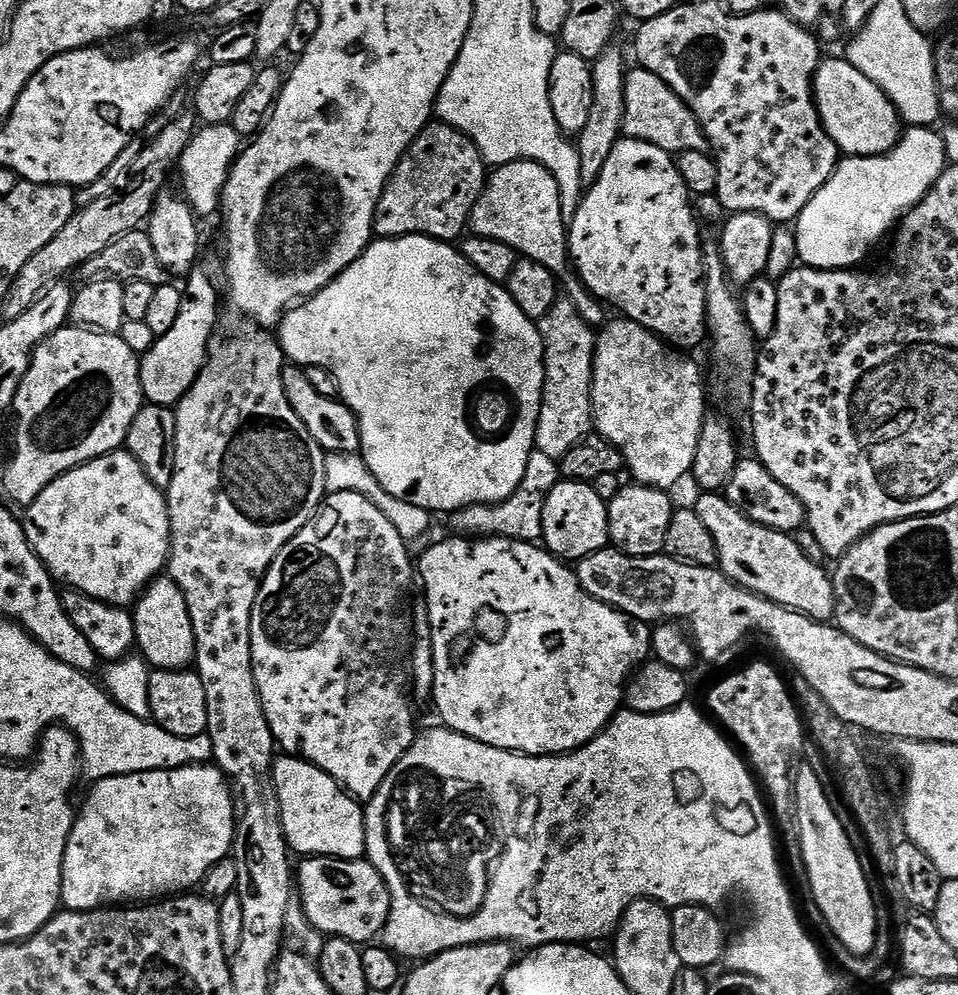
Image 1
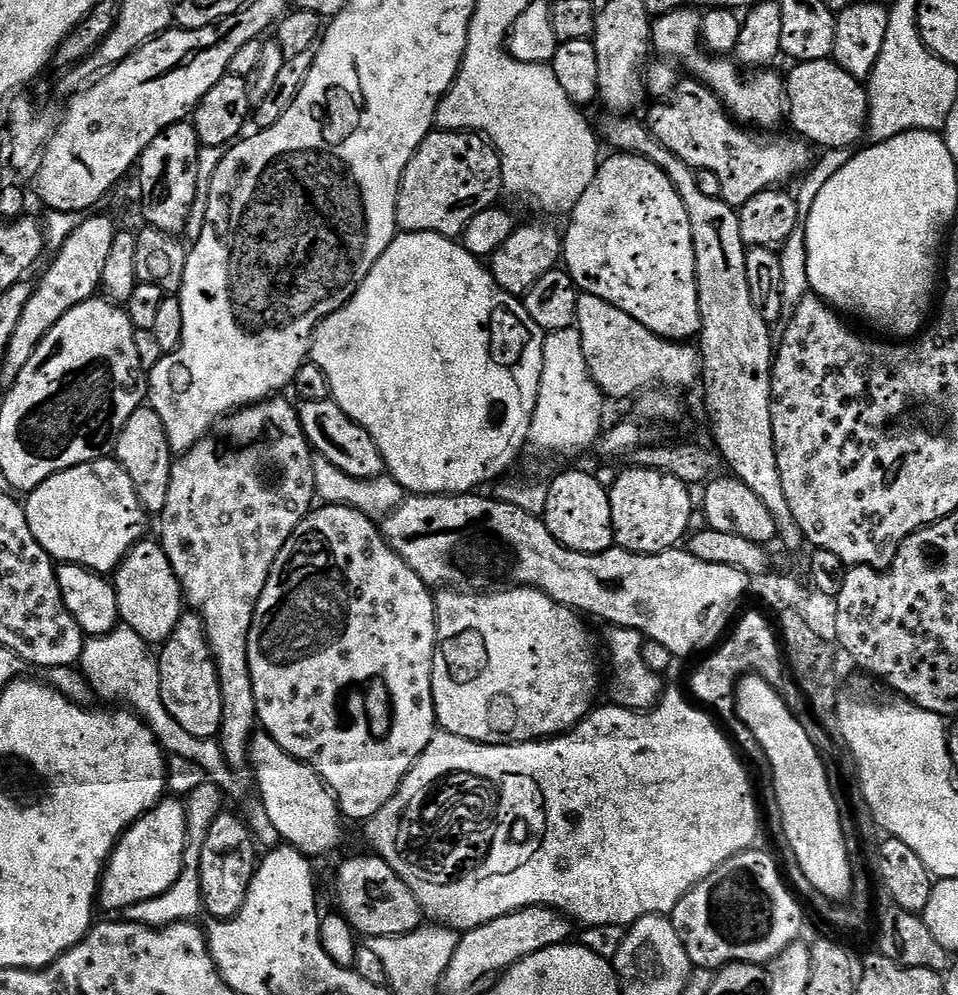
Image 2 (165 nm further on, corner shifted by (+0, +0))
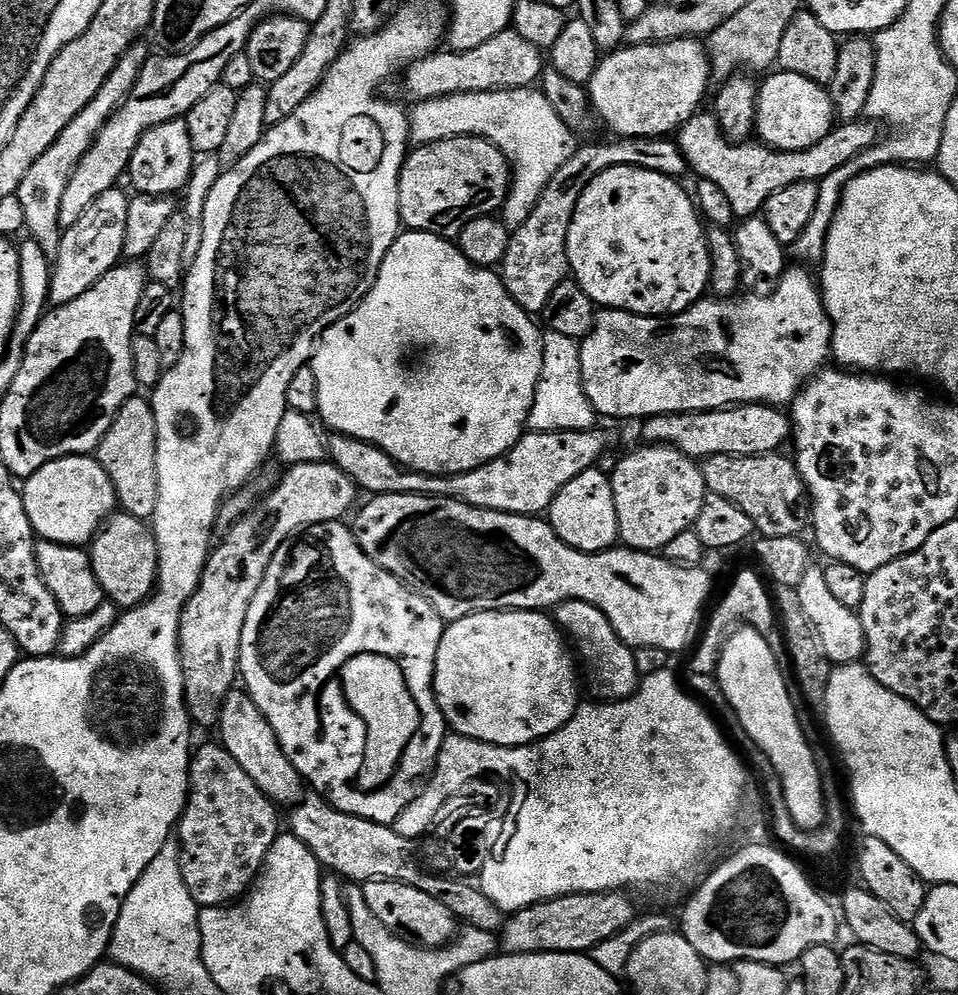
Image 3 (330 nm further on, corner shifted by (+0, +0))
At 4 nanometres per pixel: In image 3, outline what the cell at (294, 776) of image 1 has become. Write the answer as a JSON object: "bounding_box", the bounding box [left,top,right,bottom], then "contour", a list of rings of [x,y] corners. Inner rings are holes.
{"bounding_box":[219,690,302,806],"contour":[[[233,690],[228,693],[220,711],[219,732],[219,743],[232,755],[234,762],[238,762],[238,766],[242,766],[242,770],[246,770],[250,778],[254,778],[256,785],[265,792],[273,804],[292,806],[301,799],[302,777],[286,758],[274,730],[269,726],[262,710],[258,710],[255,702],[248,697],[247,691]]]}

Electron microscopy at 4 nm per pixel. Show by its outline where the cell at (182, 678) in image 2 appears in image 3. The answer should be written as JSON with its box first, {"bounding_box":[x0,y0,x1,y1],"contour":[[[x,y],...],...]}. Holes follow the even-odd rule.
{"bounding_box":[180,462,358,729],"contour":[[[331,462],[318,464],[294,464],[276,484],[276,489],[257,503],[252,511],[247,512],[237,524],[223,533],[224,541],[213,547],[208,564],[200,579],[195,594],[186,602],[180,619],[180,661],[184,675],[184,701],[193,725],[215,729],[220,722],[220,711],[226,702],[228,693],[233,691],[240,671],[240,643],[242,642],[242,626],[246,626],[246,614],[250,610],[250,602],[254,594],[258,594],[258,586],[262,586],[262,578],[274,558],[274,554],[287,540],[300,535],[305,528],[313,528],[319,524],[331,524],[345,519],[348,511],[353,511],[352,503],[358,497],[356,483],[342,470],[338,470]]]}

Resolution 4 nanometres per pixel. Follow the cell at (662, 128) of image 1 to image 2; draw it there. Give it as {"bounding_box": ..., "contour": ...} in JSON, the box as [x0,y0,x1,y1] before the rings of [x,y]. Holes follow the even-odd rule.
{"bounding_box":[646,78,814,210],"contour":[[[695,78],[687,79],[681,79],[677,83],[671,96],[653,103],[656,105],[649,110],[648,116],[646,115],[648,129],[658,142],[662,142],[662,146],[666,146],[666,150],[678,154],[678,158],[682,158],[682,162],[686,162],[691,168],[713,172],[718,177],[718,182],[722,182],[720,195],[731,208],[739,210],[746,202],[750,202],[750,198],[754,198],[754,194],[775,189],[783,185],[780,184],[783,180],[790,179],[798,172],[799,174],[807,173],[812,167],[814,148],[809,141],[803,138],[791,140],[788,136],[761,134],[759,131],[741,126],[728,115],[724,103],[703,82]]]}

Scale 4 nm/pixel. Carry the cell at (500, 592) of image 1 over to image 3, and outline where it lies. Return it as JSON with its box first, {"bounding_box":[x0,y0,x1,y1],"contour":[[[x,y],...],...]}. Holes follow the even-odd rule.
{"bounding_box":[434,610,578,748],"contour":[[[513,610],[511,612],[475,612],[470,614],[466,618],[461,620],[453,620],[444,629],[444,637],[442,642],[438,646],[438,654],[436,655],[436,678],[434,681],[434,687],[436,690],[436,700],[440,704],[440,708],[444,711],[444,719],[447,727],[451,729],[455,735],[465,736],[471,740],[481,740],[483,744],[497,744],[499,748],[520,748],[523,744],[534,744],[537,740],[543,740],[545,736],[550,735],[552,732],[556,732],[565,724],[567,720],[572,719],[573,714],[576,713],[578,707],[578,701],[576,701],[576,670],[578,674],[578,668],[572,665],[572,660],[568,657],[568,650],[570,652],[569,645],[566,643],[565,637],[562,635],[561,629],[558,627],[555,619],[551,615],[545,614],[540,610]]]}

